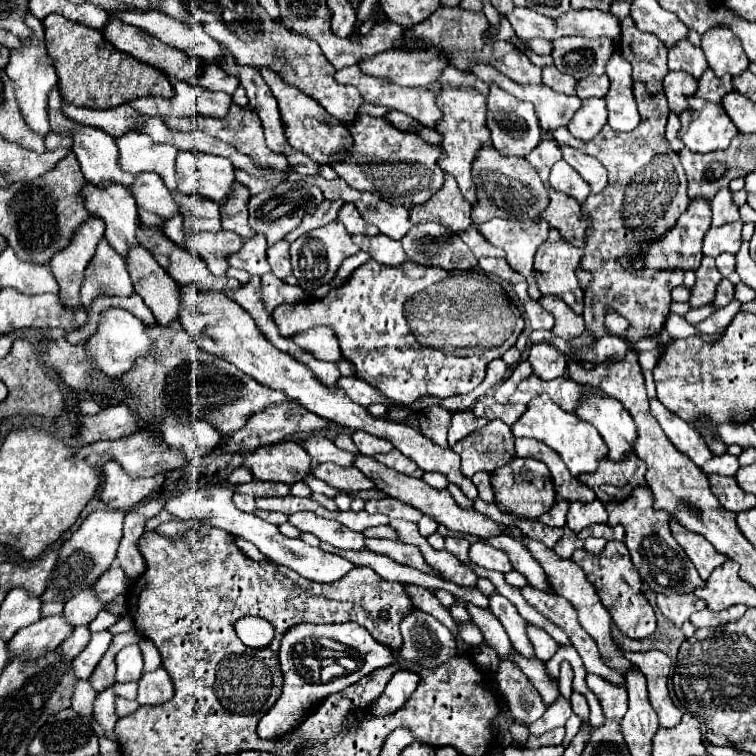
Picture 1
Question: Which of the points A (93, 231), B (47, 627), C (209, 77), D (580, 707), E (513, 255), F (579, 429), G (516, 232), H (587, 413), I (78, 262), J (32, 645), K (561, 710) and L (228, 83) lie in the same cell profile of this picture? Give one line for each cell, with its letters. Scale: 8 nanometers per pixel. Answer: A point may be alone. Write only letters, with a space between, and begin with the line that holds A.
A I
B J
C L
D
E G
F
H
K

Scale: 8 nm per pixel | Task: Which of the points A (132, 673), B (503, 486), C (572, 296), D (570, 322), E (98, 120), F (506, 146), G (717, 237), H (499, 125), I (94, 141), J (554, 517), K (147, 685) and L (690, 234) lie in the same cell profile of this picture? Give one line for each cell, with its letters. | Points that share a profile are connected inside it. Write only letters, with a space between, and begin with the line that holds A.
A
B
C
D
E
F H
G
I
J
K
L

